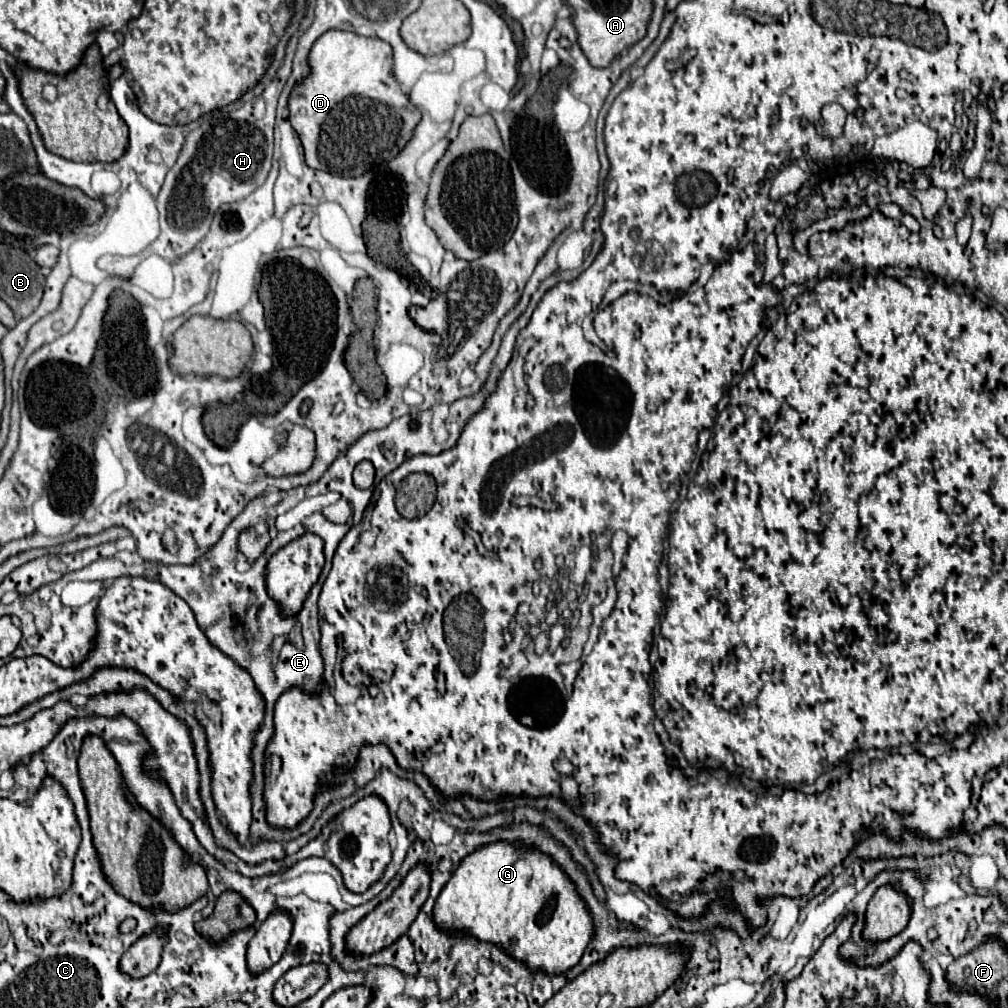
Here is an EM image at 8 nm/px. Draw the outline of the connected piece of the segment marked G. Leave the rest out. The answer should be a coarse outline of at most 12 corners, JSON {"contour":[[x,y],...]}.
{"contour":[[480,847],[434,923],[566,973],[592,917],[534,849]]}

